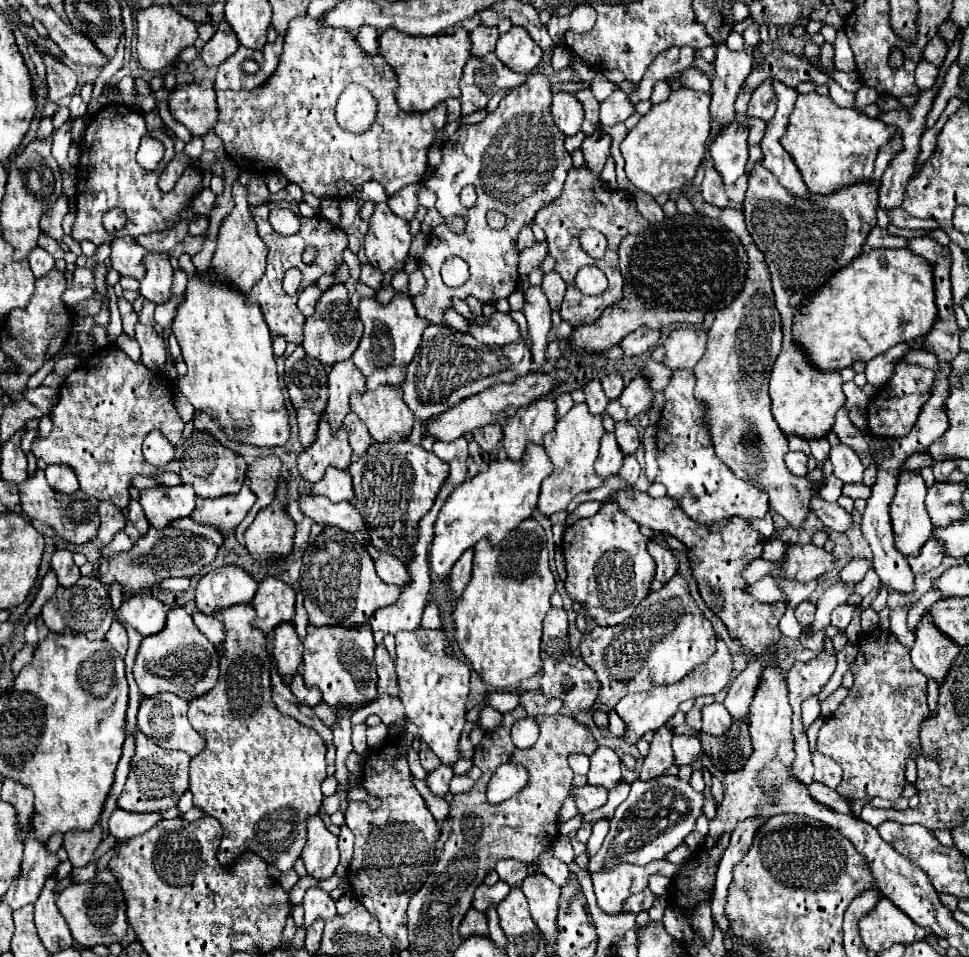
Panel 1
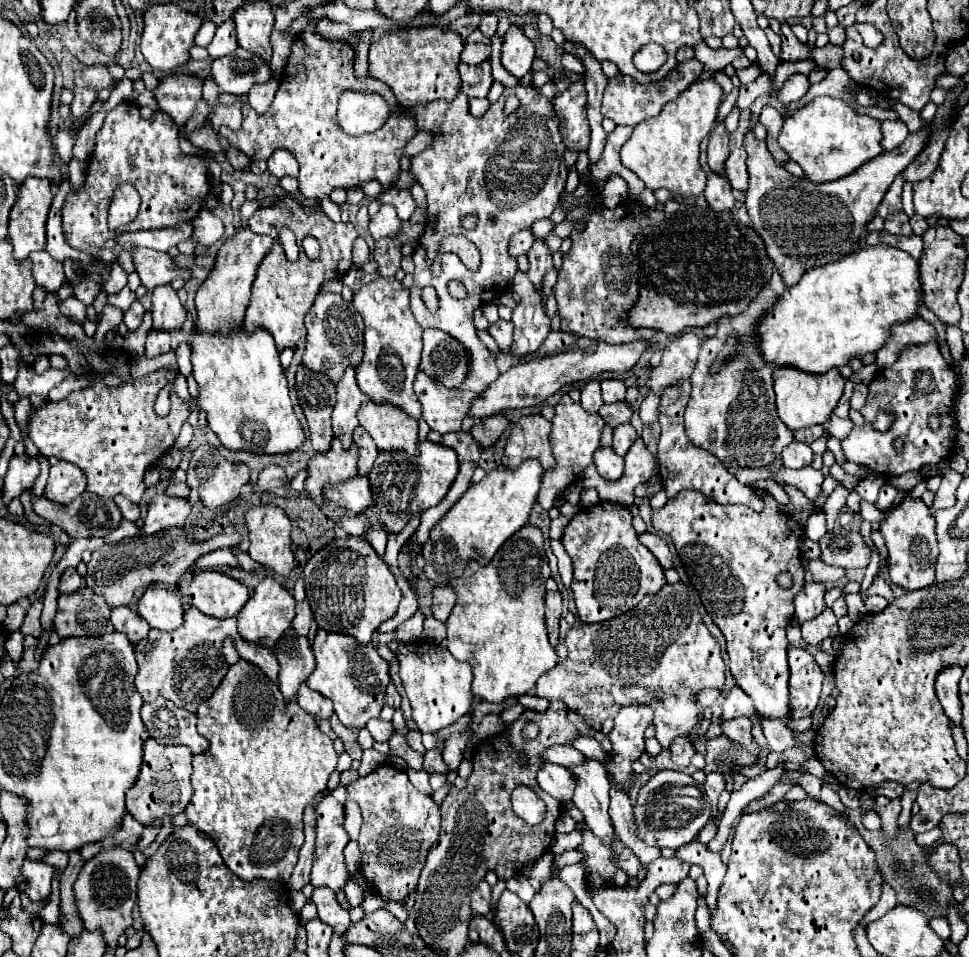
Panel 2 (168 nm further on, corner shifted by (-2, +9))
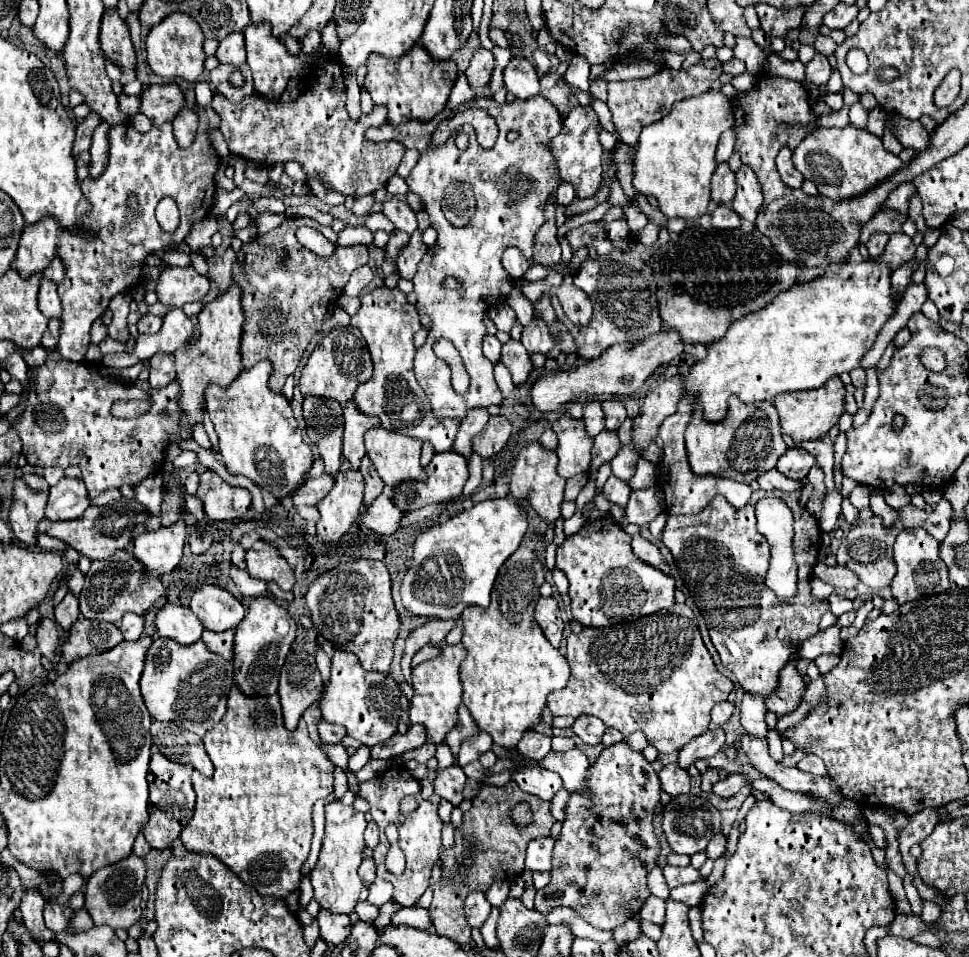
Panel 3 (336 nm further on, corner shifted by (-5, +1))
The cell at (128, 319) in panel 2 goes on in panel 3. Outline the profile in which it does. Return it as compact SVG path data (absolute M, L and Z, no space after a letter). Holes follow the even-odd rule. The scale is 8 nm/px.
M144 314L136 326L138 326L138 332L140 334L152 334L152 332L158 332L160 330L162 318L152 316L152 314Z

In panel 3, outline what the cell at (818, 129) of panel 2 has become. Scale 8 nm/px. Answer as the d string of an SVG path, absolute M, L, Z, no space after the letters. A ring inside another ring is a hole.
M856 126L820 128L812 132L798 144L792 154L792 162L806 180L816 184L822 196L834 202L858 198L904 168L904 162L898 156L884 150L878 136Z

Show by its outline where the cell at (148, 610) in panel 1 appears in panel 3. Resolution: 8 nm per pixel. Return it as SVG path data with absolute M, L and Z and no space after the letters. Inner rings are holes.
M166 604L156 614L156 636L190 646L202 638L204 626L188 606Z

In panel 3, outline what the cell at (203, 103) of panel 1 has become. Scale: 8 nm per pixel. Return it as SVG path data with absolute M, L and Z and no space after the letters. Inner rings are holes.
M154 84L148 86L140 92L140 112L154 124L154 126L162 126L164 122L172 122L176 118L176 114L186 106L184 102L184 94L180 92L180 88L176 84Z

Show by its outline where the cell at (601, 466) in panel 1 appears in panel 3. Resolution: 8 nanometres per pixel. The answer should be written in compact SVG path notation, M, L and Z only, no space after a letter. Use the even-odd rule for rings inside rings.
M610 476L610 478L608 478L608 482L604 484L602 492L604 492L604 498L606 498L608 502L612 502L612 504L616 504L616 506L622 506L622 508L624 508L632 490L630 490L630 486L628 486L626 482L622 482L620 478Z

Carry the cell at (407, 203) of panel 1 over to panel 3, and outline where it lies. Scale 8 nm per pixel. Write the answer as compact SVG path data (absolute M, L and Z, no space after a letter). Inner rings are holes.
M388 198L382 206L382 212L384 216L398 228L398 230L404 230L408 234L412 234L416 228L418 228L418 222L416 222L416 214L412 212L412 208L400 200L400 198Z

